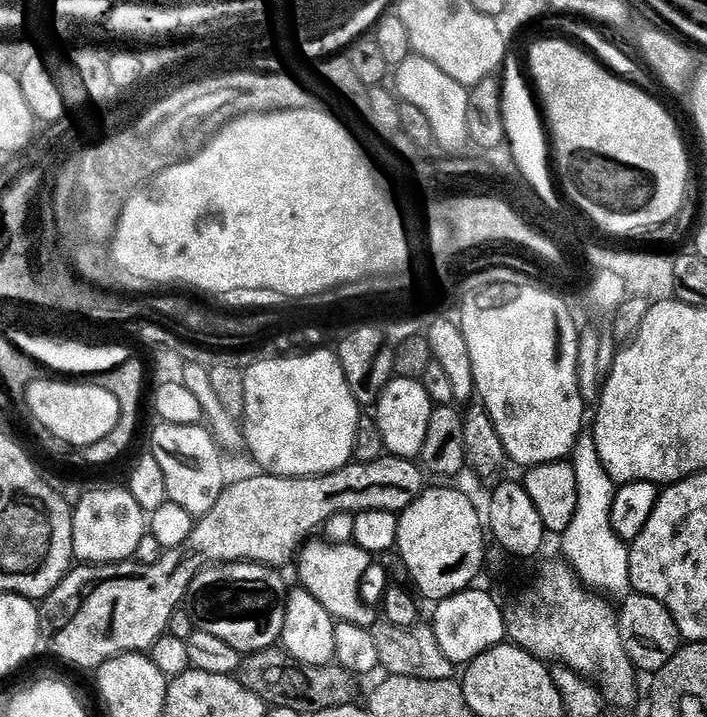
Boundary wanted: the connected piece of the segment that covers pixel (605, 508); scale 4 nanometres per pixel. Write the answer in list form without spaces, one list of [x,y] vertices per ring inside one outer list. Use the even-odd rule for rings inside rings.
[[[581,438],[571,449],[570,463],[574,478],[578,478],[578,510],[574,514],[574,522],[570,522],[570,526],[562,533],[564,556],[573,568],[569,569],[585,589],[593,593],[601,592],[604,596],[623,598],[629,595],[632,583],[629,545],[621,540],[611,524],[611,508],[614,506],[618,485],[604,469],[598,446],[591,438]]]

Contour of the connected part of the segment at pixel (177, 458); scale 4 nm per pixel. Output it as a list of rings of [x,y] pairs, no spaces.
[[[157,423],[152,432],[150,453],[158,460],[166,478],[168,500],[182,506],[193,518],[199,518],[210,512],[224,492],[224,466],[222,450],[215,435],[202,424],[178,426],[177,424]]]

